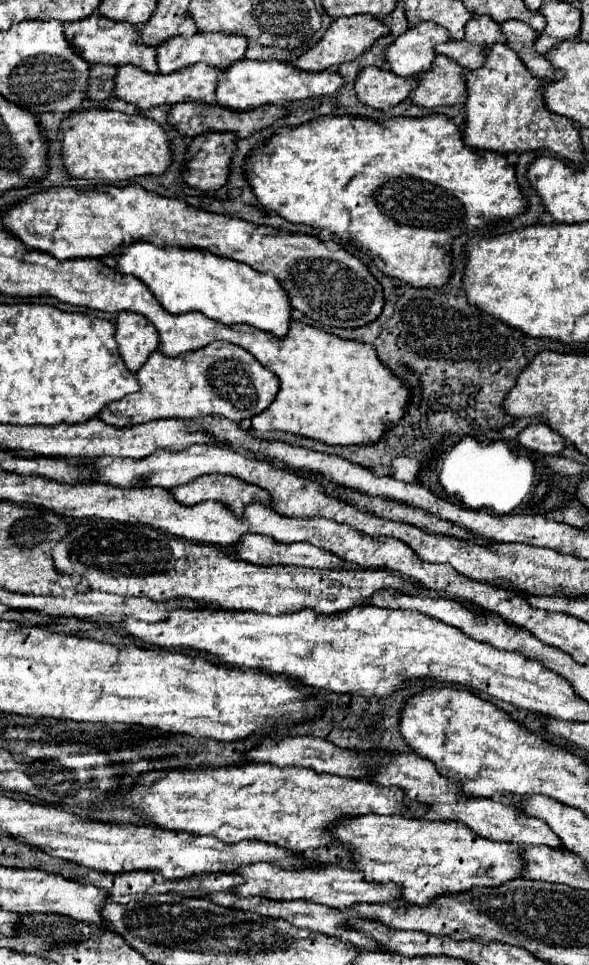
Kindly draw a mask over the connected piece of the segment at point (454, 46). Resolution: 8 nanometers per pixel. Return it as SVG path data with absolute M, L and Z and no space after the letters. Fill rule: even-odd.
M474 15L464 29L464 39L436 45L436 53L454 59L464 69L478 69L478 65L484 63L486 47L496 41L504 43L504 33L488 15Z

